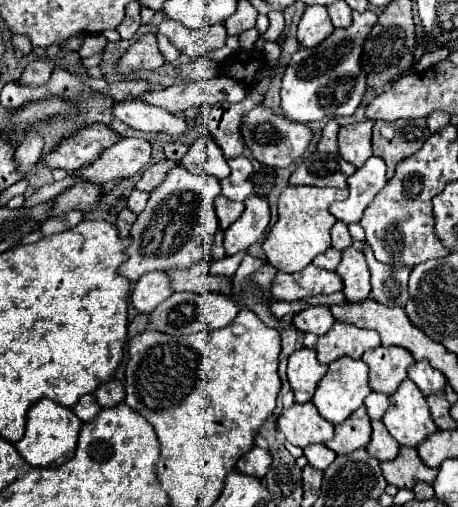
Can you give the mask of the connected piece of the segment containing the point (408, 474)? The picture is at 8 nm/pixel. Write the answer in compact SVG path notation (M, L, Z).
M401 447L395 459L381 463L381 471L387 483L397 485L399 489L413 489L417 481L433 483L433 479L437 477L437 469L425 467L415 447Z

